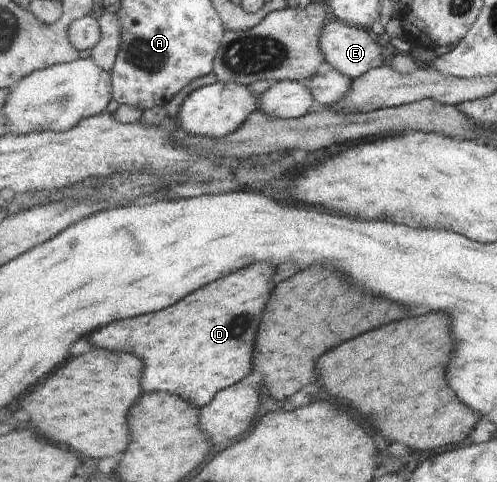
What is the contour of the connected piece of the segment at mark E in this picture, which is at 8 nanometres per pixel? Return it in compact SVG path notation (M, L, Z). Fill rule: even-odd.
M331 18L323 29L319 49L323 50L326 62L341 71L343 75L356 80L372 69L381 67L385 63L383 59L384 38L373 36L370 30L359 26L347 24L336 18Z

